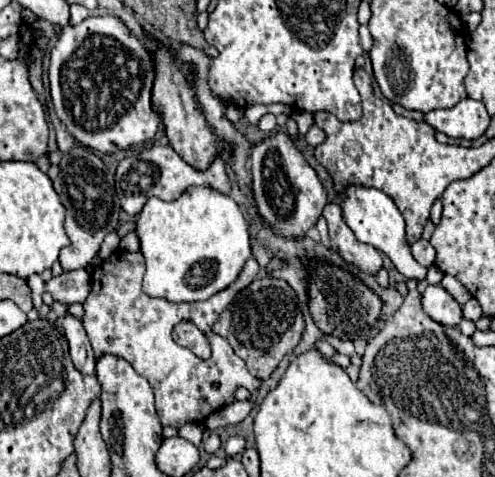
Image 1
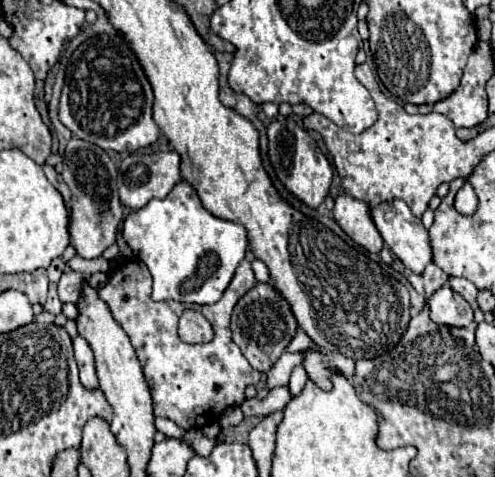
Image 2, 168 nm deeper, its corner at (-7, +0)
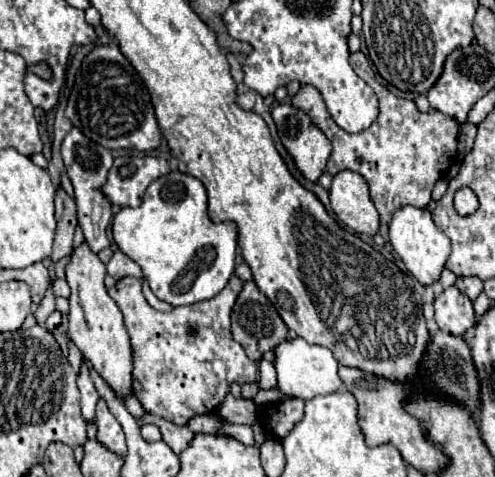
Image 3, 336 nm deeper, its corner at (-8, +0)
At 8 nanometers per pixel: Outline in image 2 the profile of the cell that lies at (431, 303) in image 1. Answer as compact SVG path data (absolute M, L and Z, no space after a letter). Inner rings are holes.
M449 285L437 289L429 299L431 319L437 325L449 327L469 327L473 323L473 311L469 303L457 295Z

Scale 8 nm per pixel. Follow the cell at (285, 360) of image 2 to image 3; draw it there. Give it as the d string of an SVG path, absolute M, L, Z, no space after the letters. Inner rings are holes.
M260 361L260 389L274 389L276 387L276 369L270 361Z

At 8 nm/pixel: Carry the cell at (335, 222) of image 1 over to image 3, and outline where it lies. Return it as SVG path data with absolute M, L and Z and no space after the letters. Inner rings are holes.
M340 171L332 179L330 205L336 217L356 233L374 235L380 227L366 179L356 171Z

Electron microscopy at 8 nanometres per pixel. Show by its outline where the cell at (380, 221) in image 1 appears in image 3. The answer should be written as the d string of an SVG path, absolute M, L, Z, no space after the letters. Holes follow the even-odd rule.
M418 207L398 209L390 223L390 243L394 251L400 255L400 259L404 261L406 269L422 285L434 285L440 279L444 263L450 255L450 239L434 225L428 209L418 209Z

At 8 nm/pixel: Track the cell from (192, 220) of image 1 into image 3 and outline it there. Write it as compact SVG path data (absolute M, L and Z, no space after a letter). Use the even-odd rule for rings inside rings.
M170 171L144 191L138 209L124 207L112 219L118 249L140 265L152 293L174 307L218 295L234 273L236 225L212 223L206 205L206 187L196 177Z

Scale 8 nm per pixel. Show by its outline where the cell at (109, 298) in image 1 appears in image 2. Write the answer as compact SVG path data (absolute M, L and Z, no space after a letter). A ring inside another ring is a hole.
M139 259L125 261L109 273L107 283L99 289L99 299L103 299L113 315L113 319L123 327L131 345L137 351L145 379L153 391L153 411L177 423L183 429L201 429L209 423L221 419L229 407L237 407L245 401L245 387L259 385L261 373L255 371L239 347L231 339L229 319L235 303L255 285L255 273L249 261L241 261L235 271L233 281L225 289L223 297L213 305L185 305L175 301L153 301L151 299L151 273ZM185 309L197 309L211 317L215 329L215 339L207 345L187 345L177 335L177 321Z

